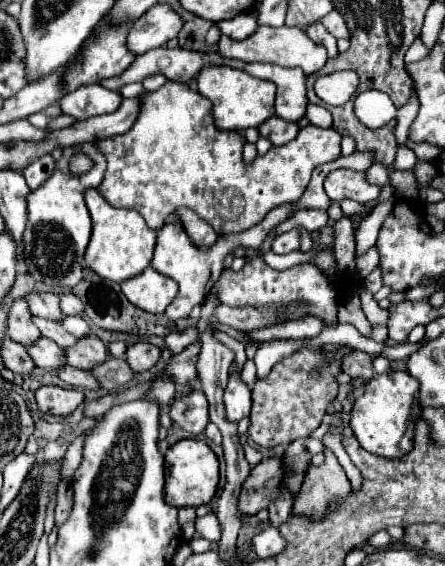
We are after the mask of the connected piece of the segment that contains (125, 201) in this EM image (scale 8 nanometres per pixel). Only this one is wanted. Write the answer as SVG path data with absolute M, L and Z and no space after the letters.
M166 81L166 85L158 91L144 95L138 121L128 133L98 141L98 147L108 161L106 177L98 187L98 193L112 207L138 211L146 225L156 231L164 225L164 219L170 213L178 207L188 207L206 219L218 235L242 233L258 225L274 207L298 201L310 181L310 173L318 165L340 157L340 139L342 135L332 127L322 129L308 125L288 145L272 147L266 155L258 155L250 165L246 165L242 159L244 137L236 131L222 131L212 123L212 103L184 83Z

